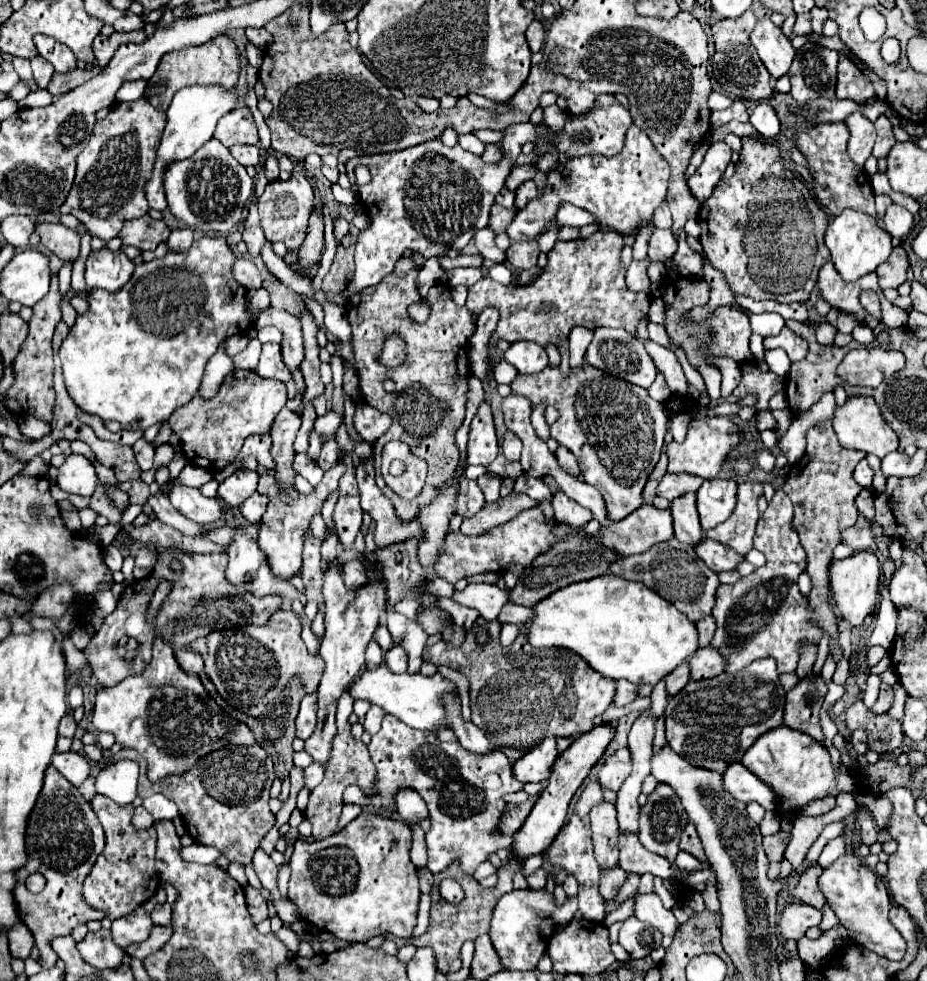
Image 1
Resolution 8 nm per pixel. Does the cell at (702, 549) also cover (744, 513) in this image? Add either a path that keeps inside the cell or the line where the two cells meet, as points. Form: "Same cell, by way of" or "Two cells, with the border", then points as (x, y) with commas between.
Two cells, with the border (705, 537), (718, 541), (718, 543), (722, 543), (726, 547), (731, 547), (745, 556)

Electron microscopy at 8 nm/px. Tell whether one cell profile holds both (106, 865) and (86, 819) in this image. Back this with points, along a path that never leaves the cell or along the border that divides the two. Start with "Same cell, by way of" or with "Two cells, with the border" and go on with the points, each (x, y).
Two cells, with the border (91, 802), (92, 809), (98, 816), (105, 831), (105, 847), (84, 881), (82, 897), (91, 908), (106, 912), (107, 918)

